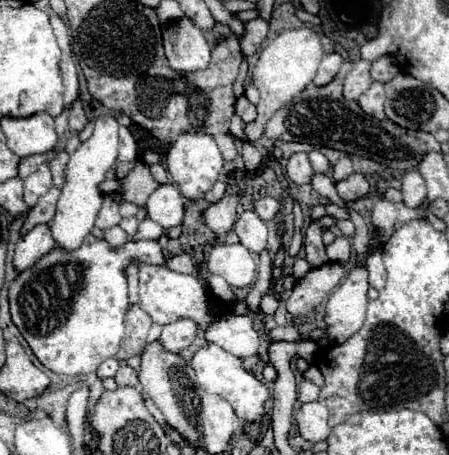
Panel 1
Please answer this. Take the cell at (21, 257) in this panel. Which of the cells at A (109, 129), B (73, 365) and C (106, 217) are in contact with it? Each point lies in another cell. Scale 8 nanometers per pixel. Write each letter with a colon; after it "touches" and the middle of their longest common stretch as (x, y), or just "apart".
A: touches (52, 234)
B: touches (37, 261)
C: apart

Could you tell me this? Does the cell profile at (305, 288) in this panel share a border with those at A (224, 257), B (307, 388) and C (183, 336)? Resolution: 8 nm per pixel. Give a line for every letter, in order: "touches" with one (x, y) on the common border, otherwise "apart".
A: apart
B: apart
C: apart

